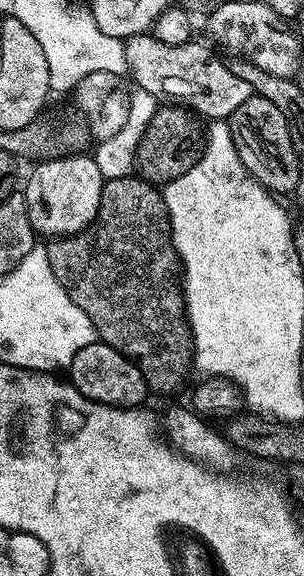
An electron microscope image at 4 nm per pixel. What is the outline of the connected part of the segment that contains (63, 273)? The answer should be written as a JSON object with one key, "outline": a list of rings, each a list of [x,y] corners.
{"outline":[[[138,174],[122,176],[121,178],[113,178],[112,180],[106,181],[103,186],[103,193],[101,194],[101,206],[97,210],[97,214],[90,226],[75,236],[61,236],[52,239],[46,245],[46,249],[49,254],[49,266],[53,266],[53,274],[57,278],[57,282],[61,282],[65,294],[69,294],[72,302],[77,306],[81,306],[81,310],[85,310],[89,322],[93,322],[96,337],[102,343],[113,346],[113,350],[125,354],[125,358],[129,358],[137,366],[137,370],[141,370],[147,387],[152,393],[177,391],[186,382],[187,375],[192,375],[193,349],[191,347],[191,329],[187,327],[183,290],[179,281],[181,265],[179,256],[175,253],[175,243],[171,240],[171,220],[167,217],[167,207],[163,201],[162,191]]]}

